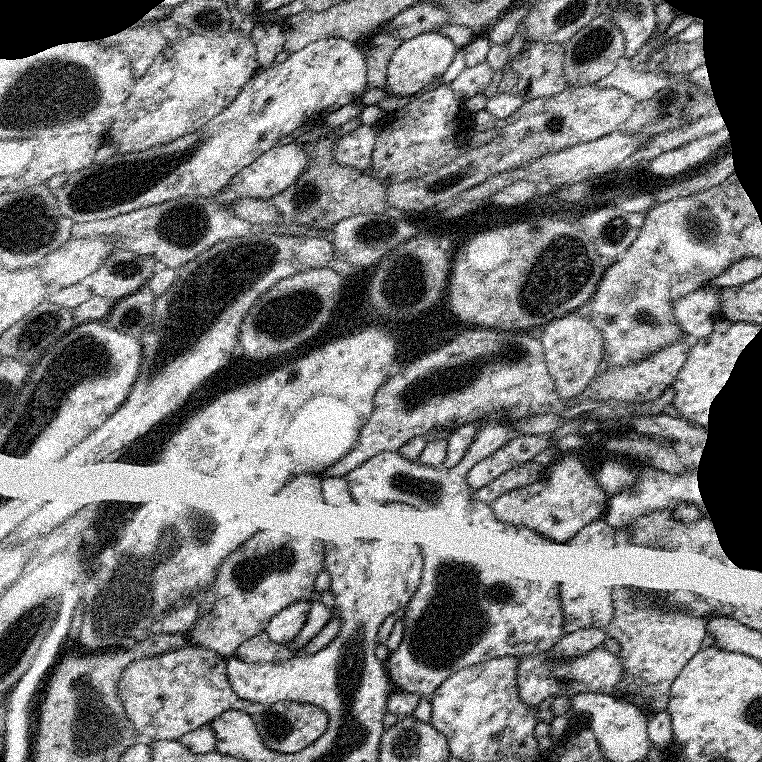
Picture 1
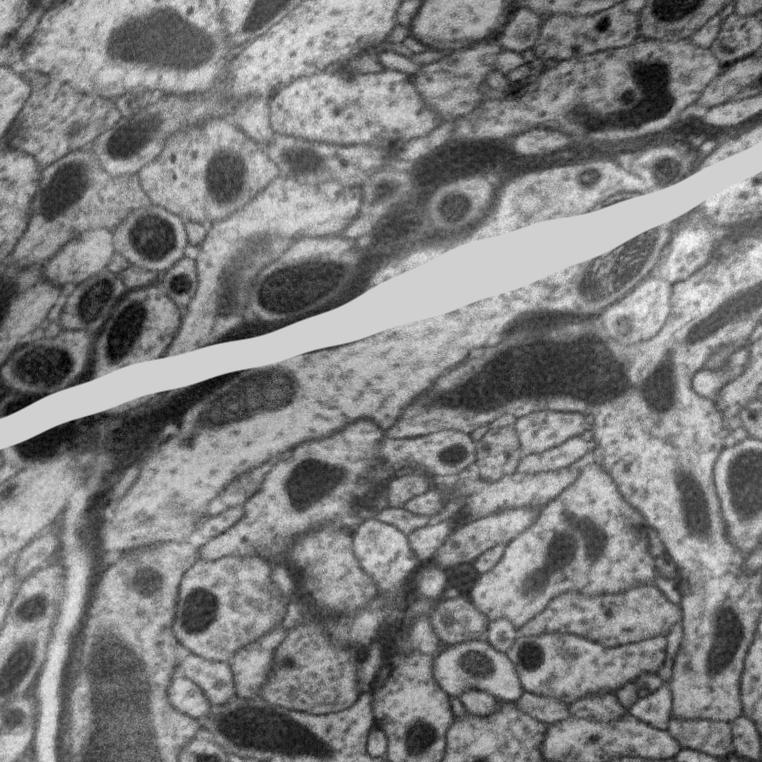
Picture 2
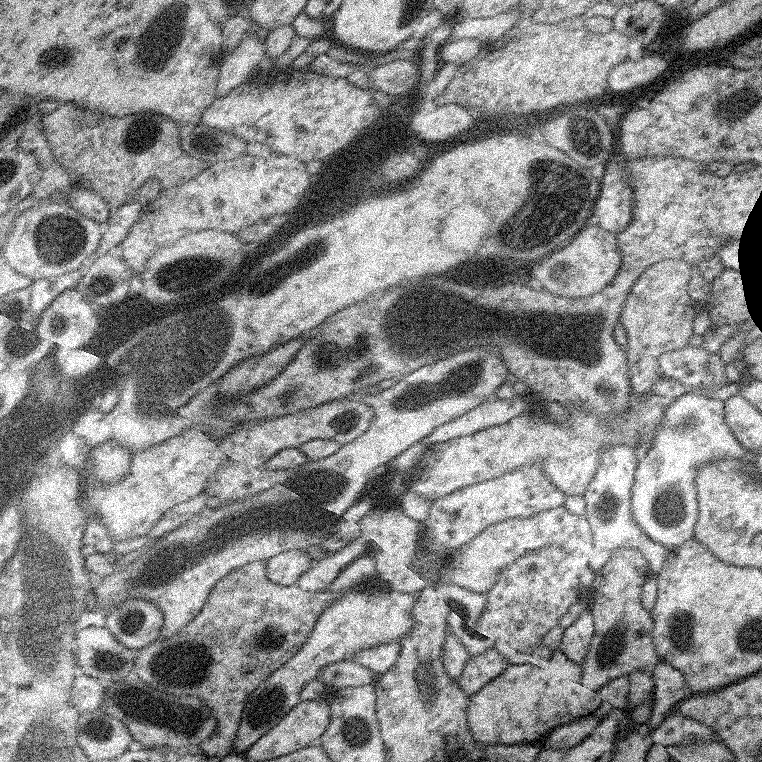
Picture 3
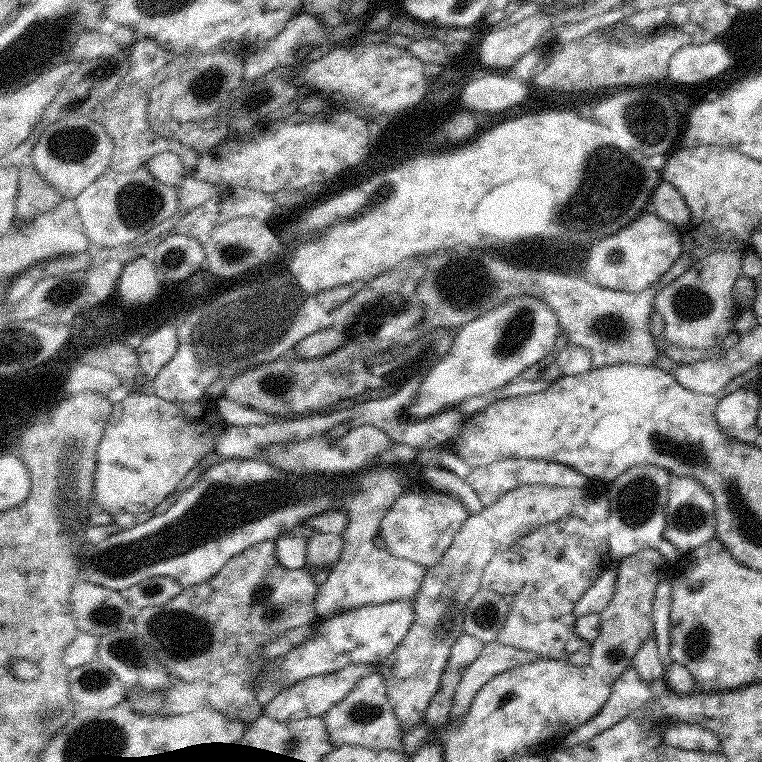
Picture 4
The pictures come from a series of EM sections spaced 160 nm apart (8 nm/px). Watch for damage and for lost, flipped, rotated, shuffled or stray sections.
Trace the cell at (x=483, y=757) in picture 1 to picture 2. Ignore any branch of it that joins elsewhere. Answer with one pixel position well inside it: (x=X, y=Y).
(x=563, y=667)

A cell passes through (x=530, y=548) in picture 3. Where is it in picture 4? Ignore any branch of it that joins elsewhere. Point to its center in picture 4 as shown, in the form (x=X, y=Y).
(x=504, y=523)

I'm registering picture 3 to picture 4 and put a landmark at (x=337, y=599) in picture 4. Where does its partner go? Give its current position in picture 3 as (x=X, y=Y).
(x=323, y=620)

